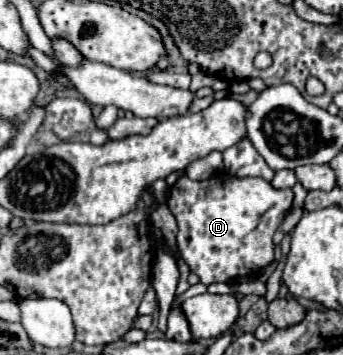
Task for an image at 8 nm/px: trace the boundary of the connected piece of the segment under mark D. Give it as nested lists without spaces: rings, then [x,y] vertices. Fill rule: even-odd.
[[[185,174],[171,188],[167,208],[173,212],[179,232],[177,246],[205,286],[215,282],[231,284],[235,278],[259,274],[273,262],[273,234],[281,226],[293,202],[293,192],[275,190],[263,178],[213,176],[195,182]]]

